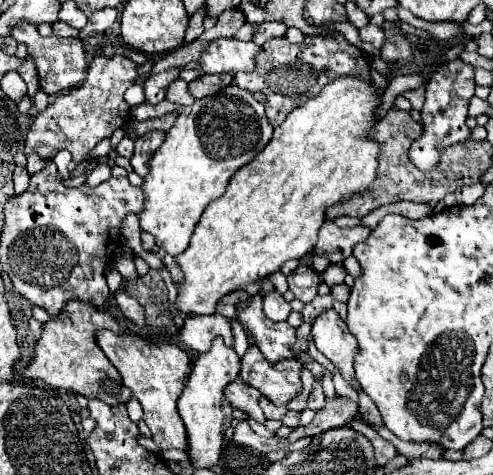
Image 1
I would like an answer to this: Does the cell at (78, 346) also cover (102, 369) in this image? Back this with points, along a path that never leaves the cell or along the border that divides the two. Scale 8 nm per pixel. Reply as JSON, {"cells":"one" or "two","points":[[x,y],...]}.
{"cells":"one","points":[[91,358]]}

